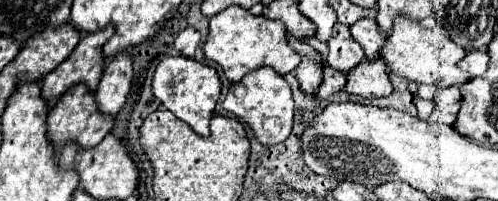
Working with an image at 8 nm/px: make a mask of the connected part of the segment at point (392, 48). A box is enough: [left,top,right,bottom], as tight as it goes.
[384,17,472,87]

